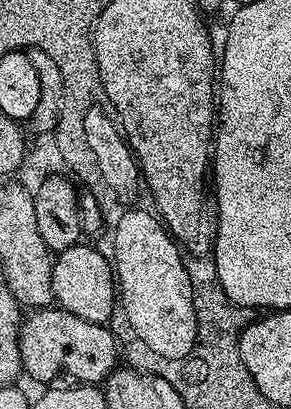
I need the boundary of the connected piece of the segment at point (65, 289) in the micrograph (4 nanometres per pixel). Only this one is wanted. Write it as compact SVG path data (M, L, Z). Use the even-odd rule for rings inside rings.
M79 242L53 257L52 294L63 312L76 314L76 318L84 318L84 322L106 326L114 310L115 273L107 253L97 252L86 244L89 243Z

